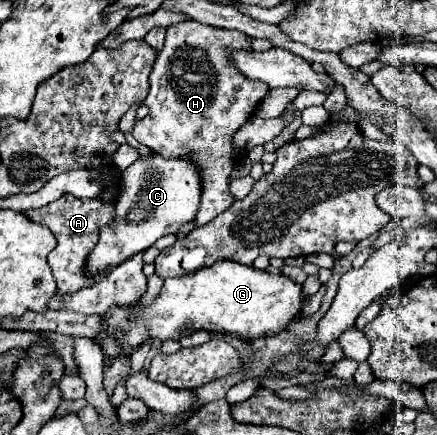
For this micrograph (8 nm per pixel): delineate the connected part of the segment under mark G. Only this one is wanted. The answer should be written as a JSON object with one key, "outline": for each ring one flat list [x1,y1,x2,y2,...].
{"outline":[[221,260,215,262,209,268,201,268,197,272,179,276,179,278,167,278,161,292,155,296,155,300,147,306,133,308,133,306,113,306,101,316,101,336,99,336,99,346,103,354,109,358,125,358,131,356,135,350,141,348,145,340,181,340,197,330,207,330,207,332,227,332,233,334,241,340,253,340,259,336,273,336,279,330,283,330,293,318,299,316,301,308,305,304,301,286,293,284,289,278,281,274,267,274,263,270,257,270,253,266,239,266,233,260]]}

